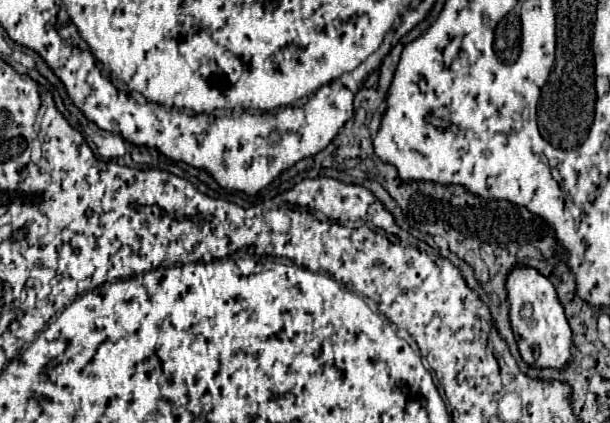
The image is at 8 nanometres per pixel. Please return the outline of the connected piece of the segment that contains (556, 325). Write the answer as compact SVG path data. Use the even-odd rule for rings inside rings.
M517 264L515 268L509 270L505 278L505 290L507 290L511 326L523 360L539 368L563 368L571 358L571 330L549 278L539 274L535 268ZM525 302L533 306L533 312L527 318L519 316L519 310Z

